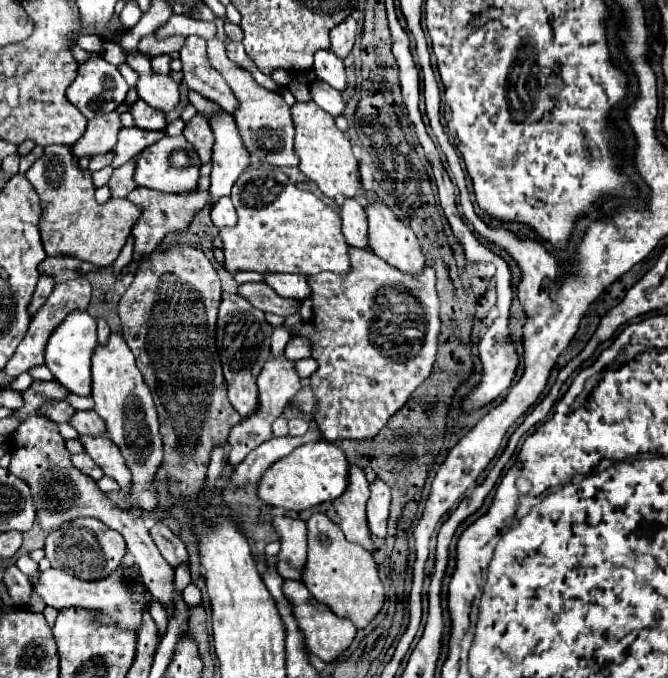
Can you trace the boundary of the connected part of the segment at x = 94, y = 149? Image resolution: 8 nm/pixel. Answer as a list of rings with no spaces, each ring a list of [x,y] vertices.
[[[109,112],[105,116],[95,116],[89,120],[85,134],[71,146],[75,158],[105,154],[115,148],[117,132],[121,130],[121,120],[117,112]]]

